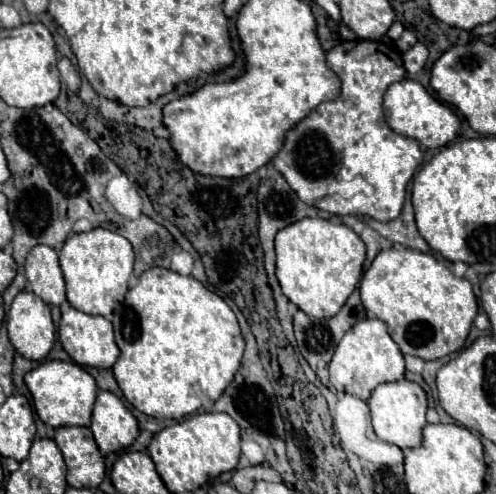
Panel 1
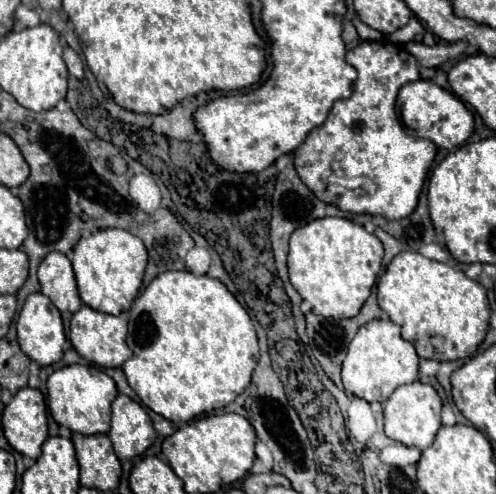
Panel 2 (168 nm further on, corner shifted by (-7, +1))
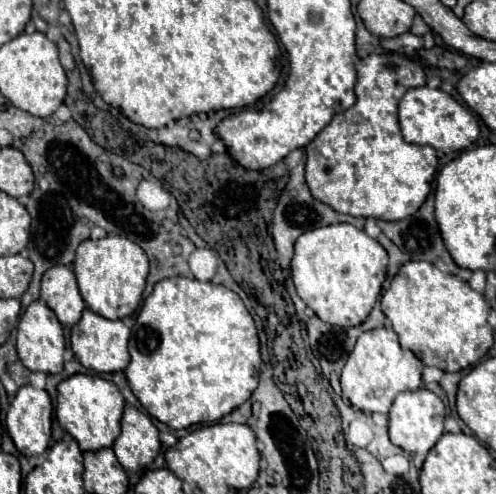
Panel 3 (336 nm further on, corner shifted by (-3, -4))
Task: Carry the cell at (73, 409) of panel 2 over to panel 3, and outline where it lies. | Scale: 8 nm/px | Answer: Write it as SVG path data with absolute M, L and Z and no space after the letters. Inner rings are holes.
M72 375L58 385L58 407L56 417L80 445L82 451L98 451L112 447L120 435L120 417L124 413L124 397L120 389L106 379L96 375Z

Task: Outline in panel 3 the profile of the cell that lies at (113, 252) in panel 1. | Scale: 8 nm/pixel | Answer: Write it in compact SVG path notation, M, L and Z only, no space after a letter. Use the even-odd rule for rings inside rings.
M108 235L98 241L82 241L76 251L72 269L80 287L80 295L90 311L108 319L124 319L140 307L150 265L140 245L122 235Z

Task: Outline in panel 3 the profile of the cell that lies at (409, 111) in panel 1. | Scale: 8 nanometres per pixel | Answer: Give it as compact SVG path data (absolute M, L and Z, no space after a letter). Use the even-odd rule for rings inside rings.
M426 85L410 89L402 97L398 113L400 113L400 127L404 139L416 145L430 145L436 151L444 151L444 153L462 151L468 145L472 145L480 135L478 117L468 107L460 105L452 95L440 89L430 89Z

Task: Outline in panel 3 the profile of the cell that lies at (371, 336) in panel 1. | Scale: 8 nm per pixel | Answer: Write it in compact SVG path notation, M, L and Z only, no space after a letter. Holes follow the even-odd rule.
M378 327L358 337L354 351L342 371L342 393L350 403L364 413L388 413L392 401L402 391L416 391L422 385L422 361L400 347L398 335L390 327Z

